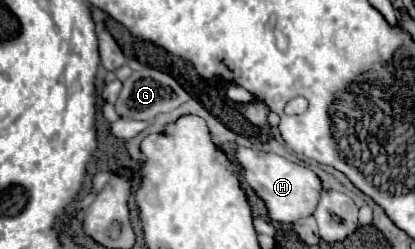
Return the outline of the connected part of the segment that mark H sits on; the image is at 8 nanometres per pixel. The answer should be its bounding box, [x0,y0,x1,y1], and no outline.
[234,146,322,224]

